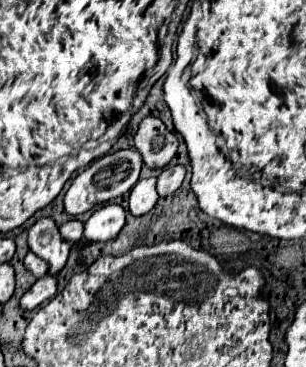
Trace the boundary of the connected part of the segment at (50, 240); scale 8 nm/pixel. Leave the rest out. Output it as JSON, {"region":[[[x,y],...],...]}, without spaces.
{"region":[[[45,217],[29,229],[29,249],[43,261],[47,261],[49,275],[57,275],[67,263],[71,243],[63,241],[53,219]]]}

